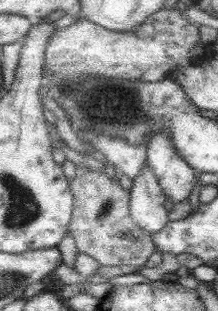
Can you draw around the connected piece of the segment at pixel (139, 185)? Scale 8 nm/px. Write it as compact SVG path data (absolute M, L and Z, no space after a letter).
M146 160L140 169L140 175L132 180L129 194L129 215L132 222L144 232L154 234L169 220L164 204L165 196L157 179L148 169Z

